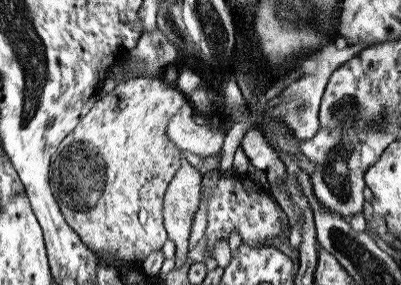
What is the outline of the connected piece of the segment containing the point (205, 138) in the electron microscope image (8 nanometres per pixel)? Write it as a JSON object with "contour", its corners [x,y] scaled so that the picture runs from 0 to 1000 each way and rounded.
{"contour":[[[469,365],[449,386],[419,442],[419,477],[449,533],[474,533],[504,561],[544,554],[559,533],[564,463],[549,449],[519,449],[514,421],[494,421],[489,386]]]}

